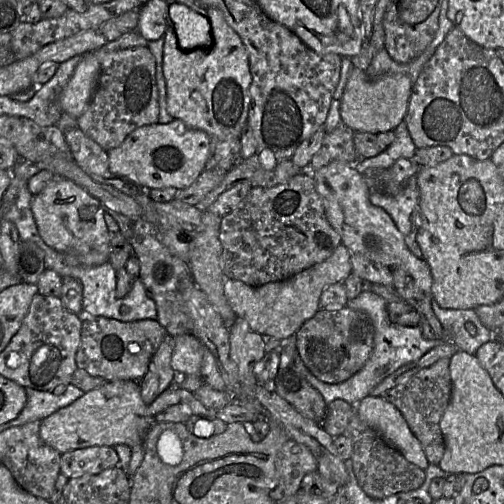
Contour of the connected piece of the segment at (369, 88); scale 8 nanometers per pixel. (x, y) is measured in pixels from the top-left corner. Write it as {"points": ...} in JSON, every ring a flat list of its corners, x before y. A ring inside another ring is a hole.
{"points":[[353,67,340,99,341,120,354,132,379,134,393,131,405,119,412,88,413,83,406,74,383,74,372,78,366,71]]}

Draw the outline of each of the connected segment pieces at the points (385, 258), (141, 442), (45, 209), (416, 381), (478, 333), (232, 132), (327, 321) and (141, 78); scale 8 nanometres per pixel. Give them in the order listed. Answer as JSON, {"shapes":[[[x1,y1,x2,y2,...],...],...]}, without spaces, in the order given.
{"shapes":[[[334,160,311,174,316,183,316,190,323,200,328,222,340,235,342,244,352,253,362,254,384,267,402,268,424,294,431,295,433,280,428,264,410,252,404,236,391,216,371,203,370,189,363,175,355,169,355,165]],[[106,381,101,387,83,393,70,405,43,419,39,429,40,438,60,454,92,446,125,444,131,448,127,475,132,479,144,458,145,436,156,423,155,416,180,403,178,388,173,383,152,404,146,405,141,398,139,381]],[[67,178,51,180,41,192,32,196,30,206,41,239,58,252,86,254,111,241,111,232,103,216,104,205]],[[445,357,419,370,406,382,380,395,401,412,410,430,419,440,430,464,438,465,445,453,445,440,440,428,440,421,449,404,451,393,450,358]],[[433,300,432,310,445,331,444,341,453,342,460,351,475,354,489,341,494,341,495,333,482,325,472,309,442,309]],[[209,7,206,14,211,25,212,44,193,50,180,48,168,15,162,60,167,111,174,119,182,120,190,128,205,131,210,137,240,137,248,122,251,105,252,75,248,51,240,36,226,22,221,10]],[[348,305,336,309,319,309,295,334,297,351,305,366,320,381,339,384,360,371,374,345,374,327,367,313]],[[148,46,107,51,102,47,95,50,100,63,98,86,86,111,76,119,77,127,103,150,108,151,119,146,123,140,136,128,158,123,159,103,156,84,156,61]]]}

